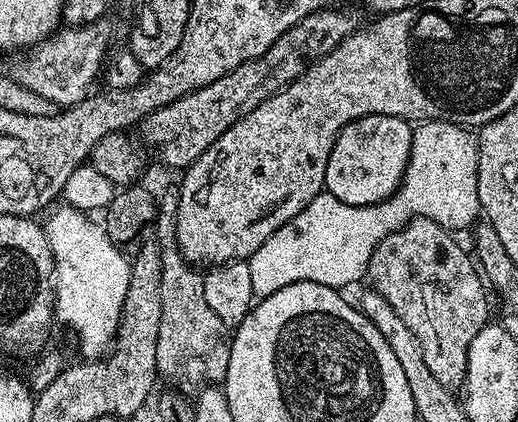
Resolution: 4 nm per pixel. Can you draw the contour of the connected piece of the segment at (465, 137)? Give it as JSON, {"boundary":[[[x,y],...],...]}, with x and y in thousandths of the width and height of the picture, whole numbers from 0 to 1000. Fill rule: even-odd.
{"boundary":[[[824,287],[807,294],[797,308],[795,367],[790,372],[790,393],[772,448],[749,476],[701,491],[672,486],[641,467],[635,455],[622,453],[577,512],[542,538],[500,595],[479,611],[490,701],[500,709],[523,704],[539,687],[573,675],[581,666],[616,671],[620,678],[653,690],[664,687],[664,675],[681,675],[703,647],[707,654],[714,645],[720,600],[732,573],[776,543],[780,533],[788,533],[803,514],[832,519],[869,547],[898,540],[903,545],[929,505],[921,431],[923,396],[921,329],[900,299],[880,296],[869,287]]]}

